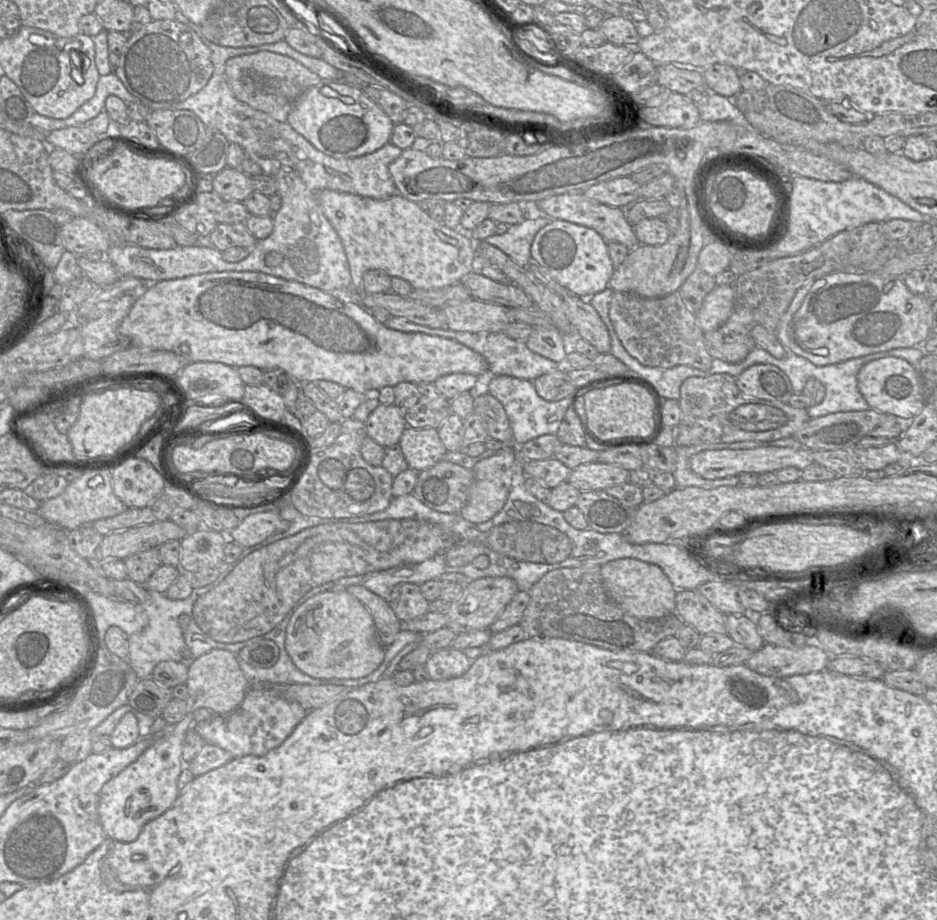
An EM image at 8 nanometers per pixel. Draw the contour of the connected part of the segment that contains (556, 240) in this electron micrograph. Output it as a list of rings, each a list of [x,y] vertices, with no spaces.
[[[553,219],[535,235],[530,248],[531,260],[547,271],[569,293],[590,298],[608,287],[614,265],[607,242],[592,228]]]

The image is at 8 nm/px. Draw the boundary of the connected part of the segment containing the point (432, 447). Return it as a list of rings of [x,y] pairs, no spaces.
[[[406,427],[399,445],[409,468],[417,472],[430,468],[447,452],[435,428]]]

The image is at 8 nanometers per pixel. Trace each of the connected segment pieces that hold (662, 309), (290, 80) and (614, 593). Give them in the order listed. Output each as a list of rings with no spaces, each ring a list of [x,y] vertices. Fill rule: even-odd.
[[[679,290],[651,299],[633,293],[614,292],[609,318],[624,348],[641,364],[658,368],[688,365],[710,372],[713,358],[706,349],[704,332],[697,324],[696,315],[684,305]]]
[[[269,51],[235,56],[225,63],[225,78],[235,98],[265,112],[279,122],[286,122],[297,99],[322,79],[296,60]]]
[[[621,558],[601,566],[603,585],[609,596],[628,614],[638,619],[661,619],[676,614],[677,590],[656,565],[634,558]]]

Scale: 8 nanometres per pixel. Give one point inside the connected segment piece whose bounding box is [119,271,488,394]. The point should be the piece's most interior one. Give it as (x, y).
(239, 318)

